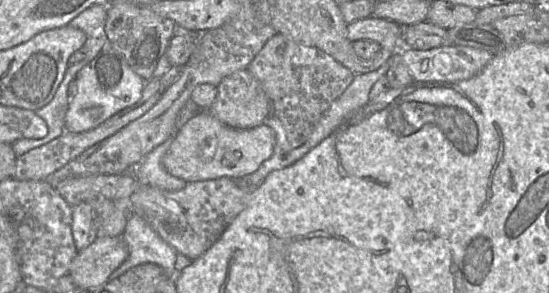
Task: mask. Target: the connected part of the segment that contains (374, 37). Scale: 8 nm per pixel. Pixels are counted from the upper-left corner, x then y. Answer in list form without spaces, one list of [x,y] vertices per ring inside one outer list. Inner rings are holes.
[[[369,16],[347,25],[350,41],[371,40],[387,46],[393,56],[402,46],[403,27],[391,20]]]

